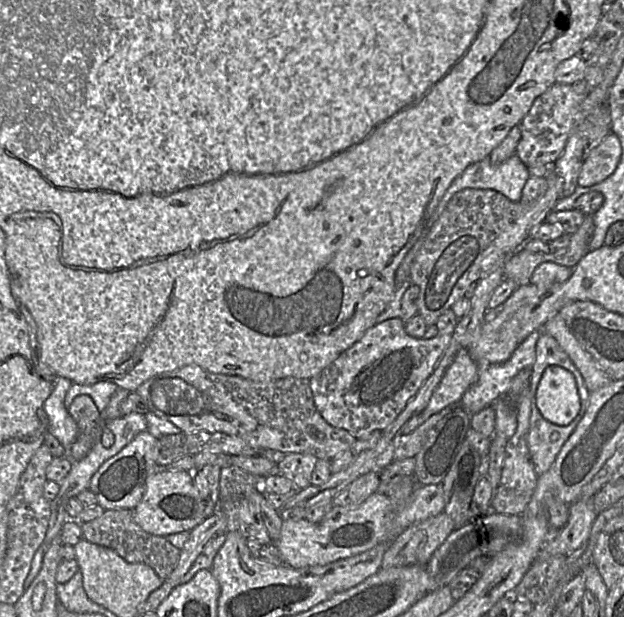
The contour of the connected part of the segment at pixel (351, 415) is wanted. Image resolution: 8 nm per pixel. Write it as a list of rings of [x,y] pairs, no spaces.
[[[399,317],[375,324],[359,341],[309,379],[314,405],[329,425],[348,431],[356,440],[366,439],[373,431],[387,428],[429,378],[448,348],[452,335],[416,339],[406,333],[404,325]]]

